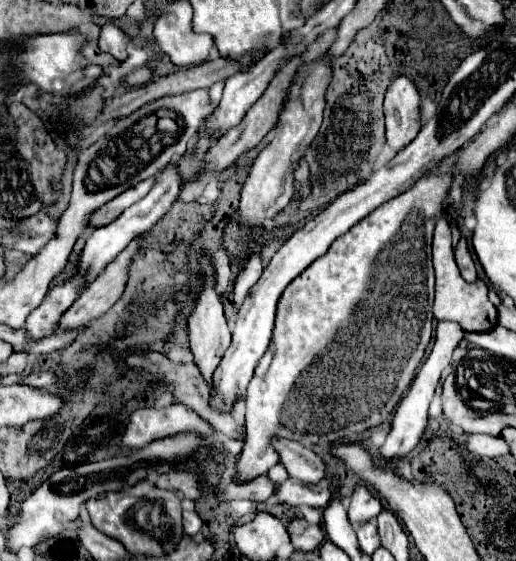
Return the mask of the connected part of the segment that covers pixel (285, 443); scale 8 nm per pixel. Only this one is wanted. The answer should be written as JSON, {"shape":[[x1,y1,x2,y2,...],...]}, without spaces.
{"shape":[[285,438,273,440,273,448,277,448,279,464,287,470,289,478,299,480,303,484,317,484,327,478,325,462,311,450,301,444]]}

